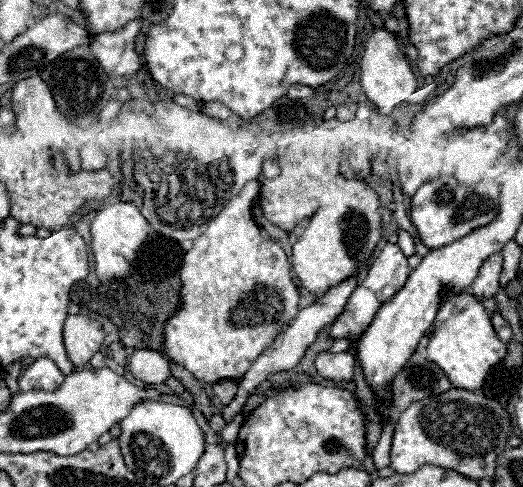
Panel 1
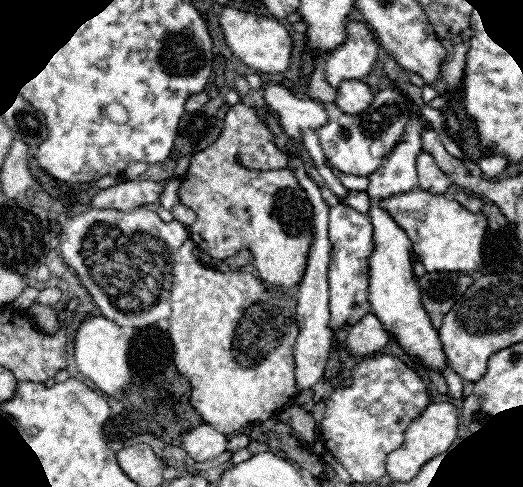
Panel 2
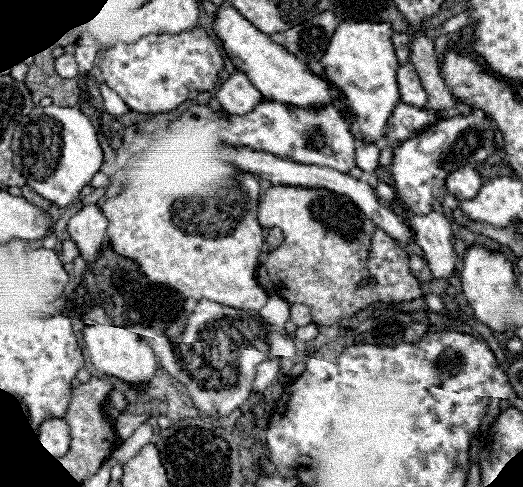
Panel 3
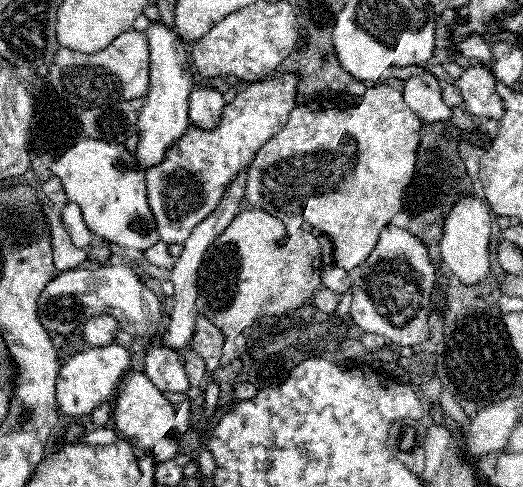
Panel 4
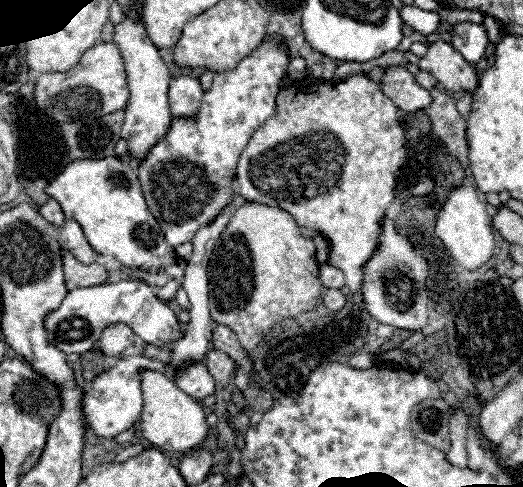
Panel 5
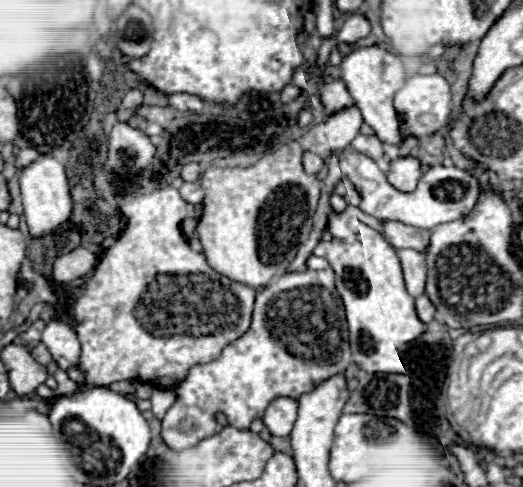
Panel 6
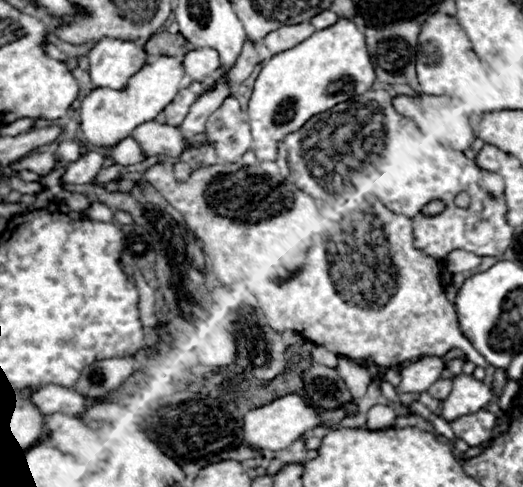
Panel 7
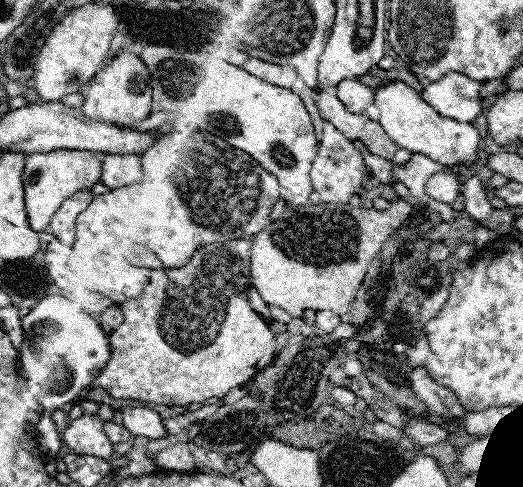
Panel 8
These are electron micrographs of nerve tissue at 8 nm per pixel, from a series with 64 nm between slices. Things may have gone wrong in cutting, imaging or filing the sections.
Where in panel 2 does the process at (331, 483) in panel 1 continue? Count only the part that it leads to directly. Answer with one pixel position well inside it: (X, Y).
(431, 433)

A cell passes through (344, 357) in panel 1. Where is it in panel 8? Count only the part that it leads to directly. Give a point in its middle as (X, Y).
(118, 169)

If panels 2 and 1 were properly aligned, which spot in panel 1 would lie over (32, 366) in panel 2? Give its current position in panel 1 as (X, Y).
(31, 206)

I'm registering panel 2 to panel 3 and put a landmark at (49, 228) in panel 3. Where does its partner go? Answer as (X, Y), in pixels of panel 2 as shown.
(187, 480)

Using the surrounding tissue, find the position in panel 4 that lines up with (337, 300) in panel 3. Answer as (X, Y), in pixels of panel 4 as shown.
(286, 313)

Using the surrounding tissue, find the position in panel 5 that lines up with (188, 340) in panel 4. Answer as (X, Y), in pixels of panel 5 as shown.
(209, 340)

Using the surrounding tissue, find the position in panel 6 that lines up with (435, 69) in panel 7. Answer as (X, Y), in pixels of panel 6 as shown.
(360, 433)

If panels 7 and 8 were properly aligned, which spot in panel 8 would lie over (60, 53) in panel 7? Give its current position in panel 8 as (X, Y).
(501, 86)

